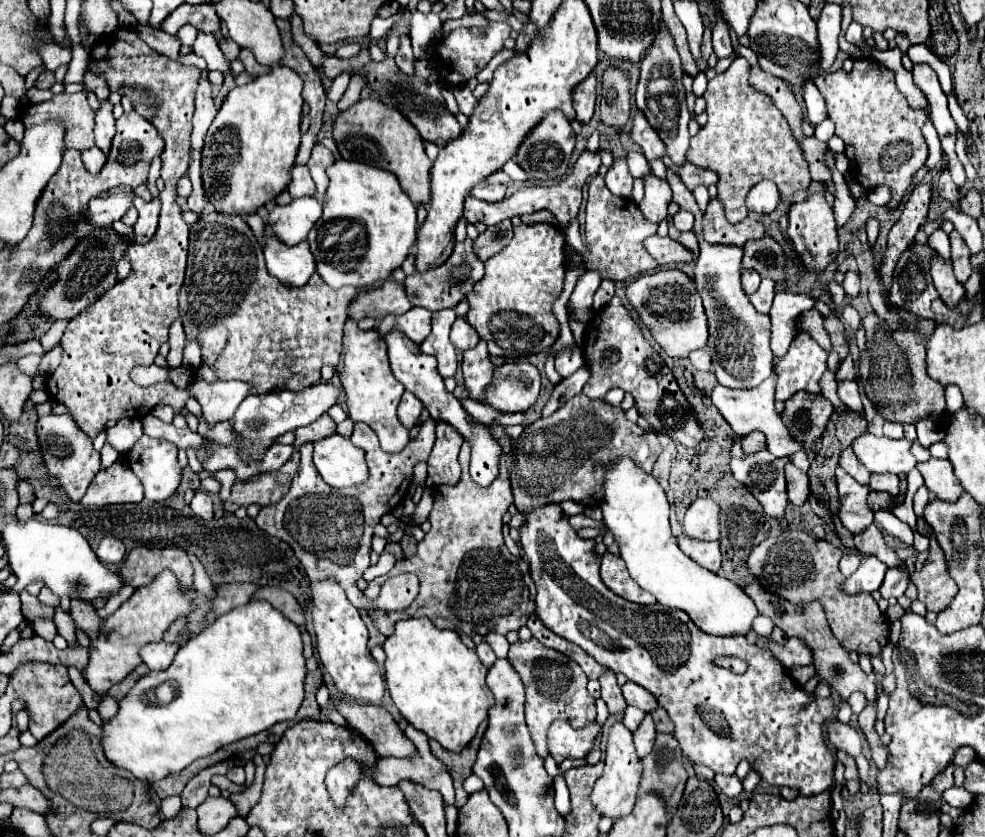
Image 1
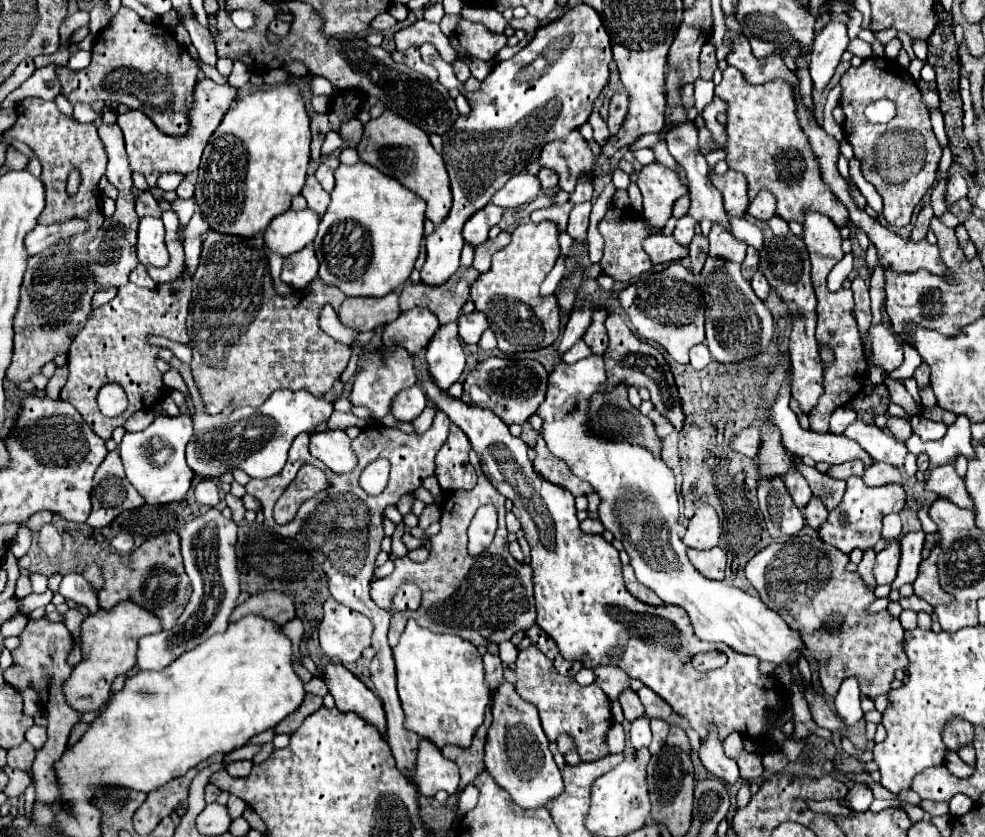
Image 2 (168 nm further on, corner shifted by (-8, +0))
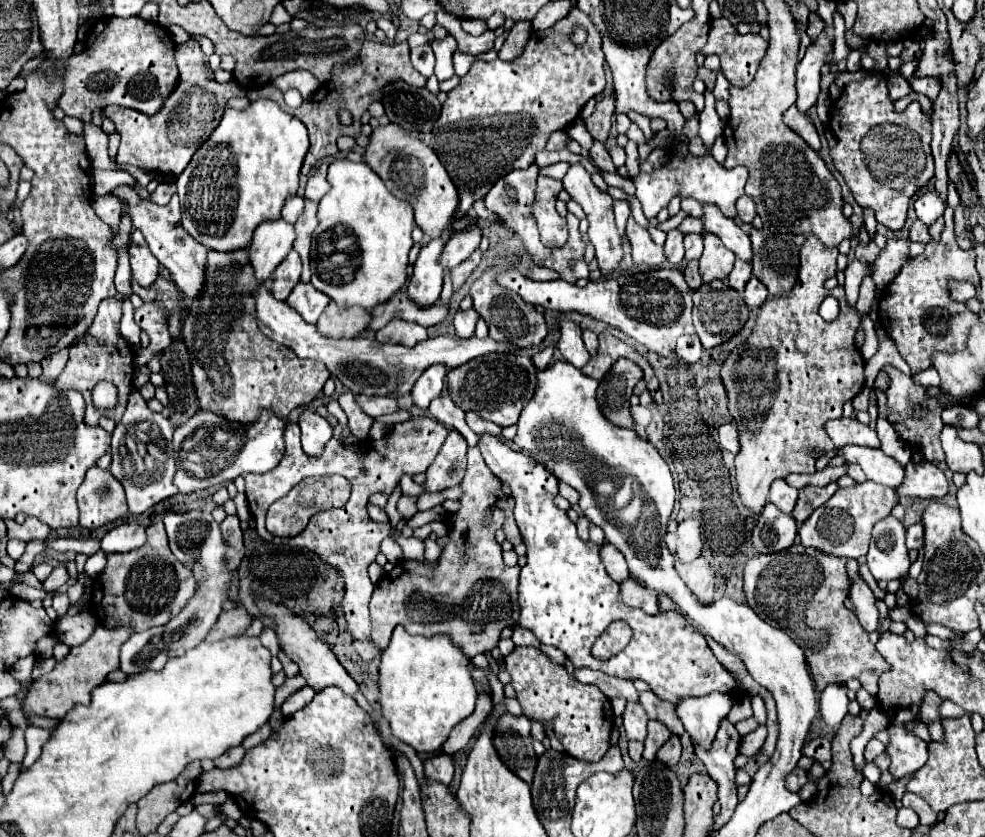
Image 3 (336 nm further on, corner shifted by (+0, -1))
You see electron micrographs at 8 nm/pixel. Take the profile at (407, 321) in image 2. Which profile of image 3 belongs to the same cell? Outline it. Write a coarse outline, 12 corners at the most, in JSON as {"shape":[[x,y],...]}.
{"shape":[[395,318],[377,332],[381,344],[415,346],[427,330]]}

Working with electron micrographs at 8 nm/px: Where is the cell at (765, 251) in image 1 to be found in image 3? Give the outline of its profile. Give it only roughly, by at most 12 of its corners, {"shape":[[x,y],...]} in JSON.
{"shape":[[735,260],[729,286],[741,294],[749,278],[751,264]]}

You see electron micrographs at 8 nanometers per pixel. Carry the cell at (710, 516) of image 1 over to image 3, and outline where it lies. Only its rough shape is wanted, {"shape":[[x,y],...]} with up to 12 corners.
{"shape":[[681,522],[665,534],[677,560],[695,560],[703,548],[699,522]]}

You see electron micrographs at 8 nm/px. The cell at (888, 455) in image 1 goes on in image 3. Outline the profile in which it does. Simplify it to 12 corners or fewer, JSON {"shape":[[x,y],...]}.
{"shape":[[857,418],[825,422],[835,446],[879,448],[877,434]]}

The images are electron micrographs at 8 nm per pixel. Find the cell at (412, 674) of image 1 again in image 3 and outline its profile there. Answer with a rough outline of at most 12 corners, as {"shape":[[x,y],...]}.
{"shape":[[393,632],[379,664],[391,734],[441,748],[477,700],[449,638]]}

